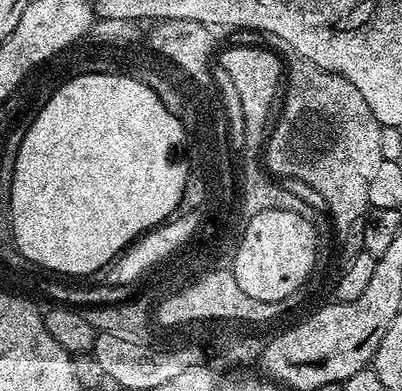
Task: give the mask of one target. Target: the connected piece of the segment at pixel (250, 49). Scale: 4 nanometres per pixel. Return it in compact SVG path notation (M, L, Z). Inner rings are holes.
M228 45L225 51L218 55L219 67L229 74L238 91L241 101L242 121L248 119L248 137L242 146L243 157L254 155L261 158L264 146L260 144L260 127L264 123L274 123L274 112L278 107L278 100L282 95L282 80L286 75L286 68L279 55L259 45Z

